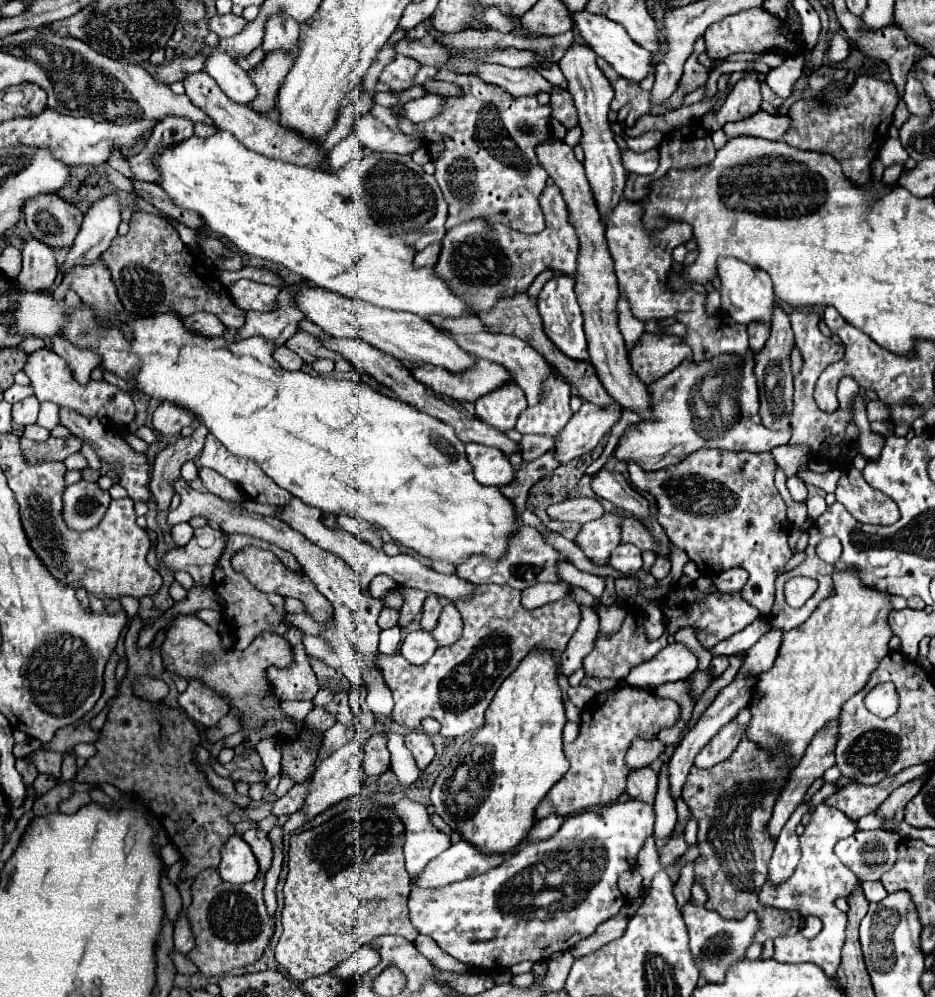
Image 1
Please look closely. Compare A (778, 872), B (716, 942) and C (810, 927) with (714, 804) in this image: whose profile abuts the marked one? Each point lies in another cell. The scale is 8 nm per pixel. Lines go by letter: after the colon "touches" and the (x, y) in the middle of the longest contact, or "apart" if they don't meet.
A: touches (770, 859)
B: touches (737, 918)
C: touches (800, 925)

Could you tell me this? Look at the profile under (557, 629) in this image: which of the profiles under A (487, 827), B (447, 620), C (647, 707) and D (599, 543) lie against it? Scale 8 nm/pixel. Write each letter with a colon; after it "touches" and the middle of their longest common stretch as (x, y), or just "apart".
A: touches (509, 676)
B: touches (462, 627)
C: apart
D: apart

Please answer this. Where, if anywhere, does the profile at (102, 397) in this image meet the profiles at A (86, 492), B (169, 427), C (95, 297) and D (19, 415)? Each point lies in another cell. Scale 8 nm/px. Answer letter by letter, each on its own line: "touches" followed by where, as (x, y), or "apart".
A: apart
B: apart
C: apart
D: touches (36, 398)

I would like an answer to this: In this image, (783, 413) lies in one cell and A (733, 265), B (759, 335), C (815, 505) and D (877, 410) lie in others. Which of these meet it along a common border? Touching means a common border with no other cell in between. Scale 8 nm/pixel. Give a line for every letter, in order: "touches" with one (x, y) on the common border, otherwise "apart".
A: touches (773, 314)
B: touches (766, 341)
C: apart
D: apart

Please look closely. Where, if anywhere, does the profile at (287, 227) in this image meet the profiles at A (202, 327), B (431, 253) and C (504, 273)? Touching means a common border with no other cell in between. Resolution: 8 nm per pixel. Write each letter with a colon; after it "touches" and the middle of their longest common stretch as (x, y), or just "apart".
A: apart
B: touches (420, 267)
C: touches (450, 289)

